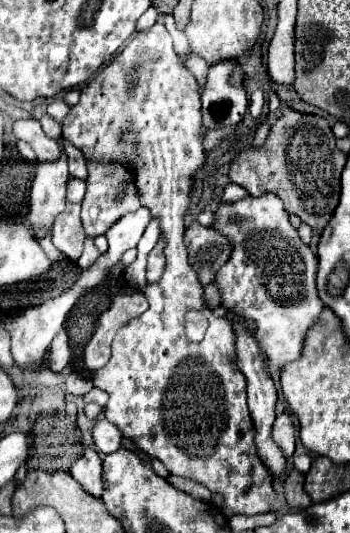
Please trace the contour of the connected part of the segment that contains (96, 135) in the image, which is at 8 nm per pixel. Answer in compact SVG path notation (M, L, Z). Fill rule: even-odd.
M161 21L133 35L129 45L115 55L115 59L81 91L79 103L63 121L63 137L79 147L85 157L99 161L123 159L133 165L137 173L137 189L141 189L141 203L151 209L153 217L161 219L161 233L167 239L167 269L159 283L147 285L143 291L149 301L149 309L117 331L113 355L109 363L95 373L93 383L95 387L109 393L103 413L109 423L119 427L123 437L133 439L135 445L149 457L157 457L171 475L193 479L205 485L211 493L221 495L221 503L217 507L225 515L259 515L271 511L275 503L275 489L273 475L257 453L255 427L247 409L247 381L237 369L233 327L227 317L213 317L211 309L203 307L203 287L199 285L197 273L187 261L187 251L183 245L183 215L189 205L193 175L205 159L201 135L203 123L199 85L191 71L179 65L171 35ZM193 309L205 311L205 317L209 319L207 333L199 343L191 343L185 335L185 315Z

